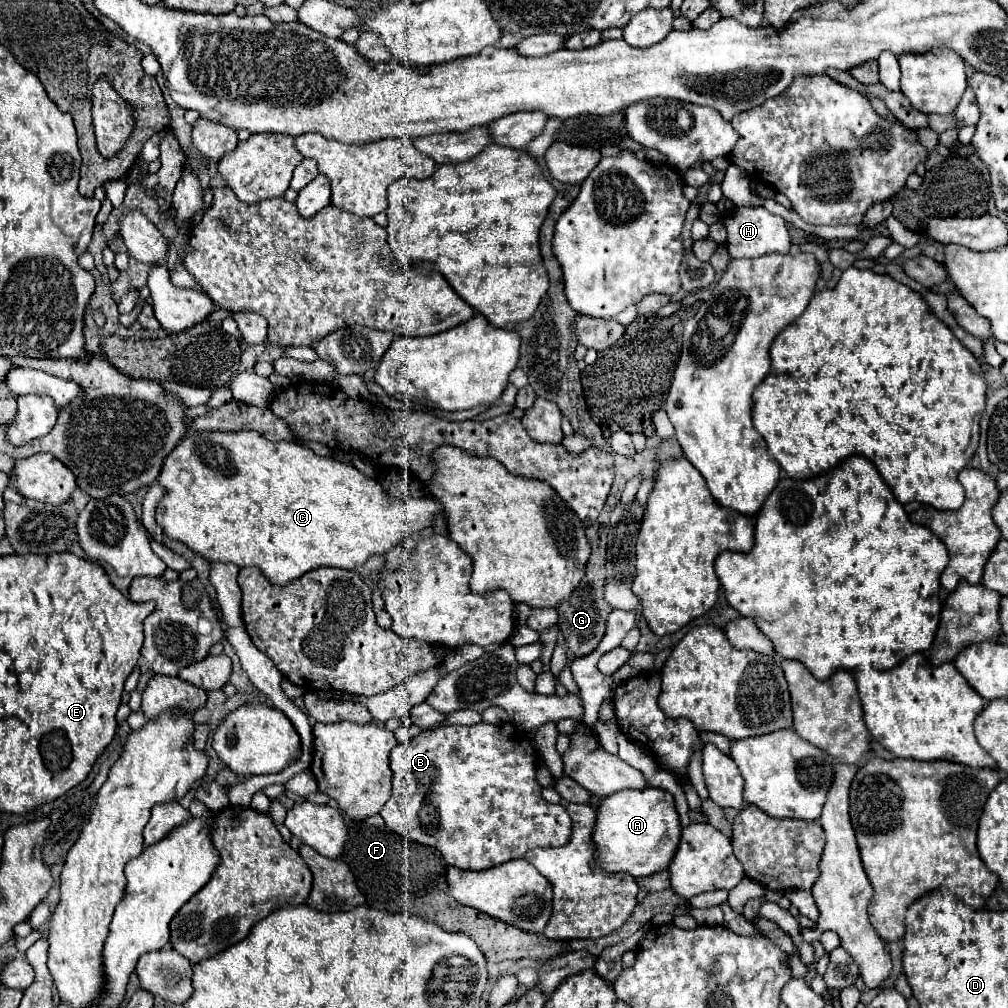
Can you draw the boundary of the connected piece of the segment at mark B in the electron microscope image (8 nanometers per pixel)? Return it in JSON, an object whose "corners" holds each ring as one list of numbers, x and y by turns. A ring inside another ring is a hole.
{"corners":[[478,723,478,725,454,725,454,727,438,727,432,731,424,731,418,737,412,737,408,743,400,743,394,747,394,753,390,753,390,769,394,773,392,777,392,797,390,801,384,805,382,809,382,819,386,821,388,829,392,829,394,833,406,835,422,845,428,847,436,847,444,861,448,865,466,869,466,871,482,871,500,863,506,863,510,859,518,859,524,857,526,851,532,851,536,847,562,847,564,843,570,841,572,837,572,821,570,815,566,813,566,809,562,805,552,805,542,797,542,787,536,781,536,749,532,749,532,745,528,743,530,737,522,731,518,731,512,723,500,723,500,725,490,725,490,723]]}

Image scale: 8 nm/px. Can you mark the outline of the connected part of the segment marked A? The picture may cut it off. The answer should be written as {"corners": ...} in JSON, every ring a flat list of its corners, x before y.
{"corners":[[646,787,642,791,620,791,614,793,610,797,606,797,596,813,596,827,594,827,594,843,598,847,596,851,596,863,600,867,604,867,608,873,628,873,634,879,640,877,648,877,654,875,658,871,664,871,670,867,676,851,678,851,678,843,680,843,680,815,676,811,676,803,674,797,664,791,664,789,654,789,654,787]]}

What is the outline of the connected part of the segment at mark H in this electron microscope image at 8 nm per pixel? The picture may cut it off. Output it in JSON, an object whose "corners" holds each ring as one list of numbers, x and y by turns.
{"corners":[[736,207,732,213,728,213,722,219,724,227,726,227,726,245,728,245,728,253,734,259,742,259,742,257,760,257,766,253,788,253,790,249,790,235,788,235,788,227,786,221,780,215,772,215,768,213,764,207]]}

